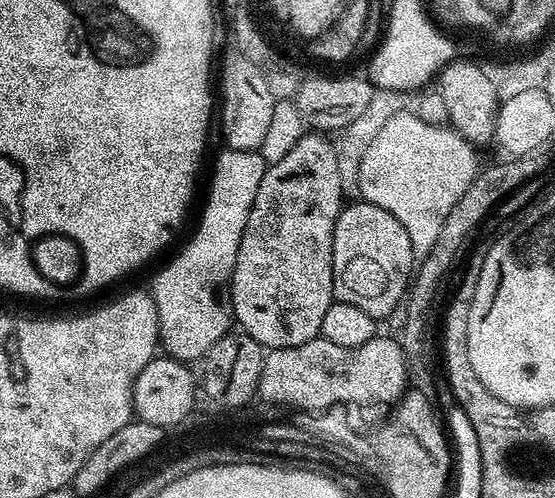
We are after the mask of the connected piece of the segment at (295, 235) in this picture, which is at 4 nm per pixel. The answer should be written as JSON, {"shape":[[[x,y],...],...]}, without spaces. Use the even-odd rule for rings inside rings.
{"shape":[[[304,134],[295,143],[293,150],[281,158],[281,162],[269,164],[267,173],[261,178],[261,186],[257,186],[257,198],[253,198],[253,210],[249,210],[249,222],[245,222],[245,234],[241,234],[241,246],[237,250],[237,262],[231,271],[229,289],[231,288],[231,300],[229,308],[237,321],[238,327],[247,335],[253,337],[264,349],[284,348],[285,346],[301,346],[305,342],[314,340],[321,333],[321,322],[325,319],[325,310],[335,300],[333,290],[333,230],[340,212],[345,207],[343,200],[343,176],[339,173],[339,156],[335,148],[326,140],[323,134]]]}

